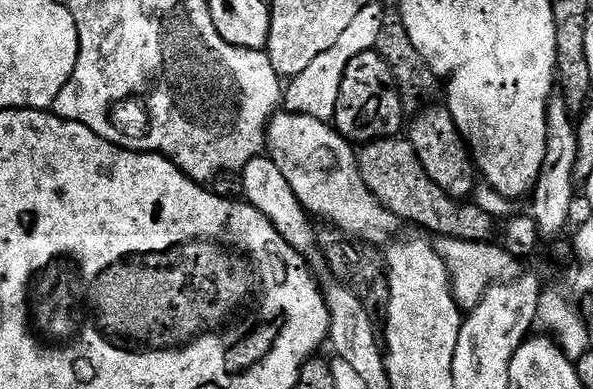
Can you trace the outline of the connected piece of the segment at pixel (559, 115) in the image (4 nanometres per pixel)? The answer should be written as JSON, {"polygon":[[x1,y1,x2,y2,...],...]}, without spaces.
{"polygon":[[554,93,548,99,547,107,547,141,542,152,543,166,540,169,538,181,534,187,532,197,531,220,537,228,537,232,543,237,554,237,560,234,569,217,574,201,574,169,577,159,577,128,572,121,570,108,563,96]]}

